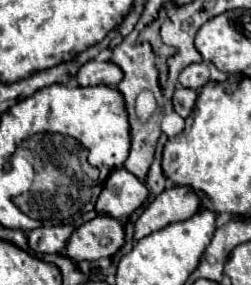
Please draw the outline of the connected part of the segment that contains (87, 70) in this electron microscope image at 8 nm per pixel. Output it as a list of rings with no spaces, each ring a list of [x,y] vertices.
[[[89,60],[87,64],[83,64],[79,68],[77,80],[79,80],[79,86],[105,84],[105,86],[113,86],[115,88],[119,84],[119,80],[123,80],[123,70],[113,62]]]

